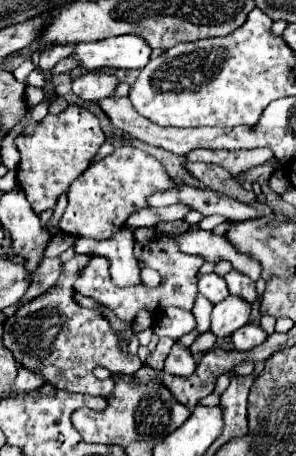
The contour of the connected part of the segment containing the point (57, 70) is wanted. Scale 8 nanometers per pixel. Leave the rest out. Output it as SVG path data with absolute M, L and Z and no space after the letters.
M69 56L62 59L54 68L51 69L52 75L59 75L62 73L70 72L72 69L79 66L79 62L73 57Z

